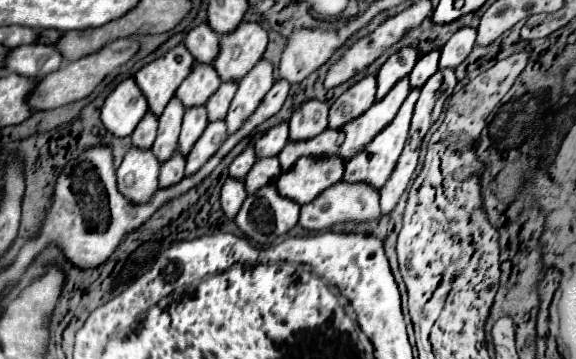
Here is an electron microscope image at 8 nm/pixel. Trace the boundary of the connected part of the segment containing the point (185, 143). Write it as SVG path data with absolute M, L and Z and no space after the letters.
M186 109L184 123L182 123L182 133L180 133L180 147L178 147L182 157L188 157L194 143L204 133L206 125L208 125L206 109Z

